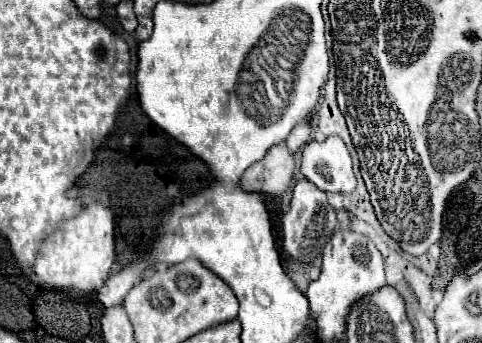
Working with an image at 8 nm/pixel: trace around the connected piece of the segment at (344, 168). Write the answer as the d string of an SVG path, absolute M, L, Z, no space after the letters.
M340 136L306 144L300 172L324 192L352 192L356 188L352 158Z

